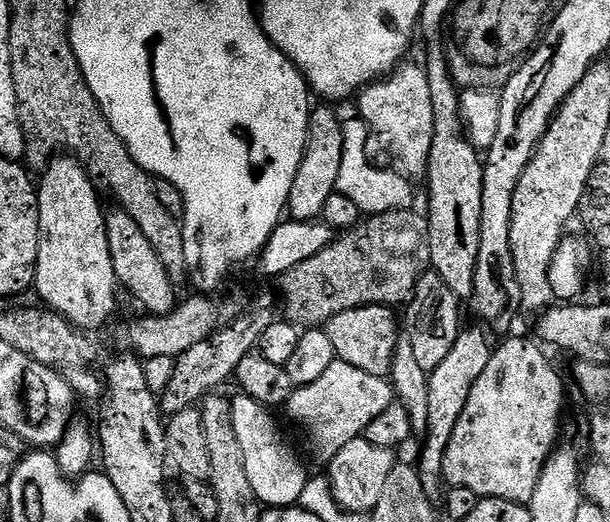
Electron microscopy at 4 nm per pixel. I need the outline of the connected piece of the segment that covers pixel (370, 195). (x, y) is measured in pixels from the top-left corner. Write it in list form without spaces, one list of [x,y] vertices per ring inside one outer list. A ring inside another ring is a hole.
[[[348,119],[344,123],[343,133],[345,134],[345,158],[341,158],[341,174],[337,174],[337,191],[345,194],[345,198],[350,198],[359,207],[360,213],[368,217],[382,212],[392,212],[398,208],[414,209],[416,204],[415,196],[411,193],[412,181],[402,171],[390,172],[387,168],[378,168],[371,161],[371,156],[367,153],[369,129],[364,120]]]

